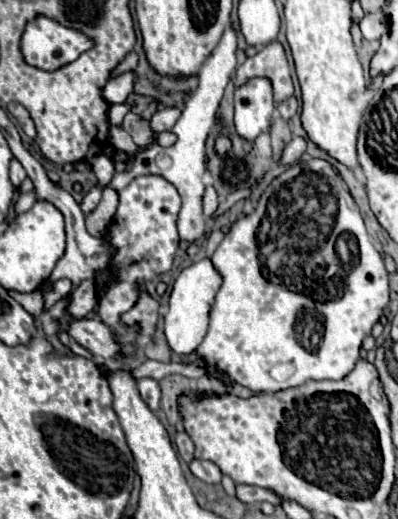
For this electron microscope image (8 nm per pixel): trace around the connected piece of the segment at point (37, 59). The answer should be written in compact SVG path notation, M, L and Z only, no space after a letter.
M46 16L32 20L22 36L22 54L26 62L42 70L56 70L76 60L90 46L90 38L82 32L58 26Z

